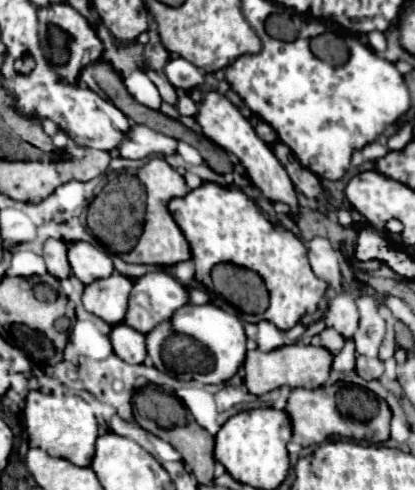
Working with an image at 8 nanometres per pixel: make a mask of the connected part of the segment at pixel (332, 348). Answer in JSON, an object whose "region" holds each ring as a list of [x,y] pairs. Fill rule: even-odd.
{"region":[[[325,329],[325,331],[321,331],[319,335],[315,335],[311,339],[311,345],[319,345],[319,347],[327,349],[333,355],[337,355],[341,351],[343,343],[345,343],[345,339],[335,329]]]}

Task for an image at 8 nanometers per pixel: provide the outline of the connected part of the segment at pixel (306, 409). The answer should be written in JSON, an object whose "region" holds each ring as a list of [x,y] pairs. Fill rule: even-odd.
{"region":[[[321,387],[319,389],[291,389],[285,411],[293,423],[291,441],[299,443],[301,447],[317,445],[317,443],[325,441],[329,435],[341,435],[341,437],[349,437],[349,439],[353,437],[357,441],[363,441],[365,433],[367,433],[365,421],[351,421],[351,419],[341,417],[337,411],[337,405],[335,405],[335,397],[329,397]]]}

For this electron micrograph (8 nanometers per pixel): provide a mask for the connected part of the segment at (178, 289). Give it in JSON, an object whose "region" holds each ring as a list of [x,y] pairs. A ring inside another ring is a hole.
{"region":[[[165,271],[147,273],[133,281],[133,289],[129,295],[129,307],[127,307],[127,315],[123,323],[145,335],[149,333],[149,329],[153,329],[161,321],[167,321],[169,317],[173,317],[173,313],[181,309],[181,305],[185,305],[187,301],[189,301],[187,289],[177,279],[173,279]]]}

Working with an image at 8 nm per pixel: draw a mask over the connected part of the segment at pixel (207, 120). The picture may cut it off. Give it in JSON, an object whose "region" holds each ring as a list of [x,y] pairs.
{"region":[[[211,91],[211,93],[205,93],[205,99],[203,103],[199,105],[199,113],[197,113],[197,123],[201,125],[203,133],[215,141],[219,147],[223,147],[225,151],[233,153],[241,165],[247,169],[251,181],[255,183],[255,187],[269,199],[269,201],[279,201],[279,203],[285,203],[289,205],[291,213],[297,215],[299,213],[299,201],[297,201],[297,193],[295,193],[295,187],[287,175],[287,171],[283,169],[283,165],[277,161],[273,149],[269,145],[265,145],[257,133],[253,131],[251,123],[239,113],[239,109],[223,95]]]}

